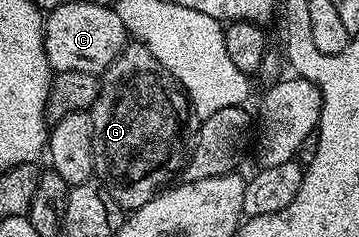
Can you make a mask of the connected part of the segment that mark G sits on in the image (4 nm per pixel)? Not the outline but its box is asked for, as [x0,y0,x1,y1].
[90,42,193,210]

